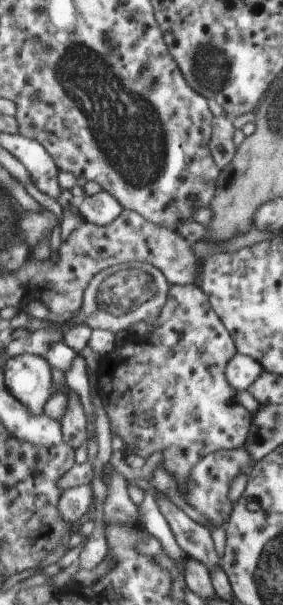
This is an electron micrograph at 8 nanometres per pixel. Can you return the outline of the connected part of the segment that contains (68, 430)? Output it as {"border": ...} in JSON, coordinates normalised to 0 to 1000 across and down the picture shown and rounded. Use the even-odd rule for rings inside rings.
{"border":[[[258,641],[244,643],[237,656],[230,688],[212,698],[223,731],[244,734],[258,744],[272,744],[311,722],[311,698],[297,669],[286,668],[279,655],[258,648]]]}

